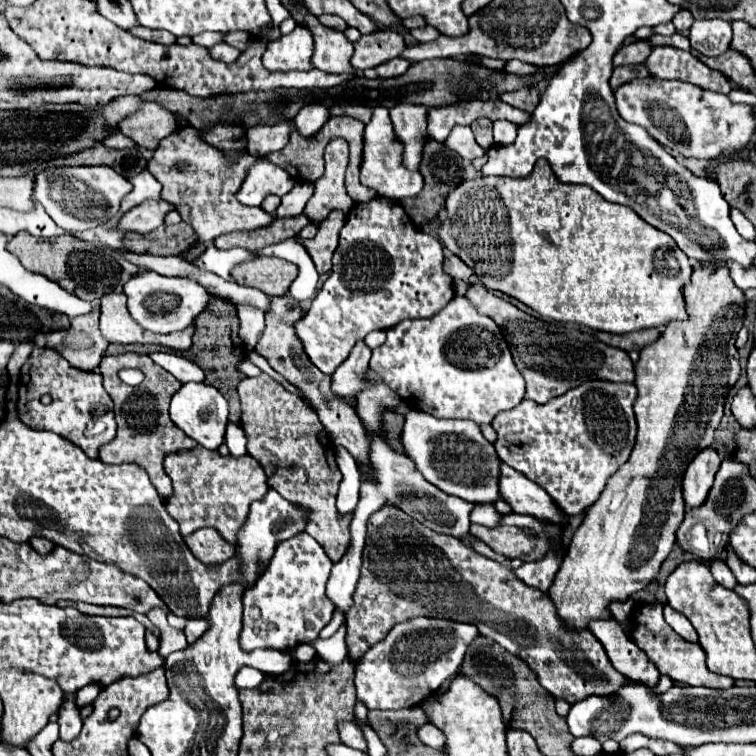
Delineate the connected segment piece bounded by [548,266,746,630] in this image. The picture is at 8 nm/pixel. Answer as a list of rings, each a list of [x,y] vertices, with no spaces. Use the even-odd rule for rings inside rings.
[[[726,266],[694,268],[692,282],[684,286],[688,320],[670,322],[654,344],[640,350],[634,380],[638,388],[638,398],[634,402],[638,434],[630,462],[610,478],[598,502],[584,512],[584,520],[574,532],[560,570],[548,590],[548,598],[556,606],[556,614],[566,628],[586,630],[592,620],[610,620],[610,604],[626,602],[632,592],[648,586],[658,574],[664,558],[670,554],[676,540],[674,532],[678,530],[686,510],[682,498],[682,476],[694,456],[712,444],[728,392],[740,378],[740,362],[734,342],[744,318],[746,300],[742,294],[744,292],[734,286]]]

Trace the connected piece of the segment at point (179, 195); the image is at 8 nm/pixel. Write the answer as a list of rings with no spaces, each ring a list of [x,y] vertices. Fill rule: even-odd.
[[[182,126],[160,142],[160,146],[154,150],[154,156],[148,160],[148,170],[162,184],[162,200],[170,202],[178,210],[182,220],[194,228],[196,242],[192,246],[196,246],[200,242],[212,242],[220,234],[252,232],[270,226],[276,220],[260,206],[246,206],[236,198],[250,166],[256,160],[258,158],[250,152],[242,152],[232,162],[232,158],[224,150],[208,144],[202,138],[200,130]]]

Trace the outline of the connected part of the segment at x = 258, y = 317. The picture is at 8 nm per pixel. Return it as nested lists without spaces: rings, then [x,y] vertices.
[[[236,306],[238,318],[240,318],[239,337],[248,350],[254,350],[258,344],[258,338],[262,336],[262,330],[266,326],[264,312],[254,310],[250,306]]]

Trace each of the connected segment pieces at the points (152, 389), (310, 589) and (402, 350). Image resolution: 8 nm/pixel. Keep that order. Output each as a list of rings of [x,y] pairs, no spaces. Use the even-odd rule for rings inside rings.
[[[126,352],[120,356],[104,356],[100,364],[100,374],[104,376],[104,388],[114,400],[114,412],[118,422],[118,434],[112,442],[104,444],[100,448],[100,460],[106,464],[122,464],[122,462],[136,462],[146,468],[154,488],[158,490],[160,498],[168,500],[172,494],[172,482],[170,476],[164,472],[164,458],[172,452],[180,450],[192,450],[198,446],[192,438],[188,438],[182,430],[176,428],[176,424],[168,416],[168,404],[172,396],[182,386],[170,372],[166,372],[162,366],[158,366],[150,356]],[[122,368],[138,368],[144,372],[144,382],[138,386],[128,386],[118,378],[118,372]]]
[[[300,532],[284,542],[278,542],[276,552],[252,588],[244,592],[244,628],[240,634],[240,646],[246,652],[256,648],[274,648],[292,652],[298,644],[312,642],[318,632],[330,622],[334,606],[324,594],[332,560],[324,548],[306,532]]]
[[[454,296],[450,304],[428,320],[406,320],[388,330],[388,340],[372,350],[370,368],[390,386],[406,406],[446,420],[472,420],[490,424],[502,410],[512,410],[524,398],[524,378],[518,372],[508,344],[496,322],[478,314],[464,296]]]

